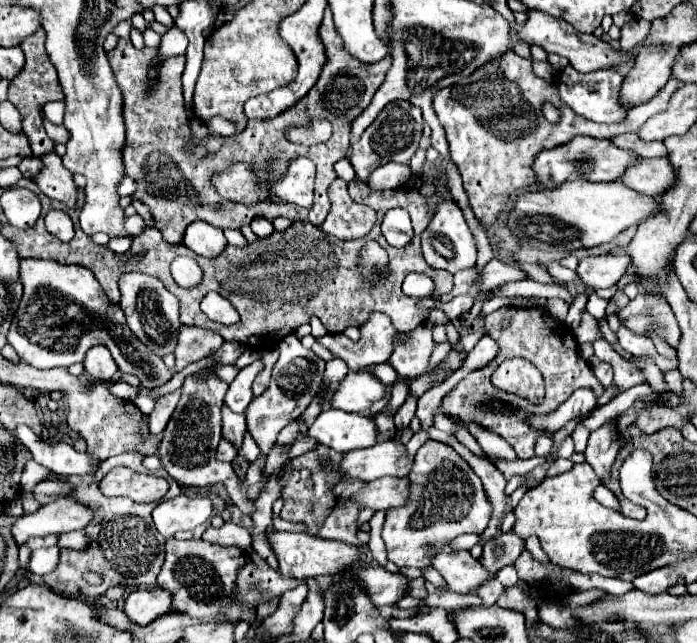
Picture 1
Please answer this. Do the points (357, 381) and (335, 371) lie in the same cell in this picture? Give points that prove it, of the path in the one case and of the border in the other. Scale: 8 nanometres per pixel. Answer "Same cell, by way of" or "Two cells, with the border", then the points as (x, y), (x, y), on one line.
Two cells, with the border (329, 401), (332, 397), (333, 389), (340, 384), (349, 371)

